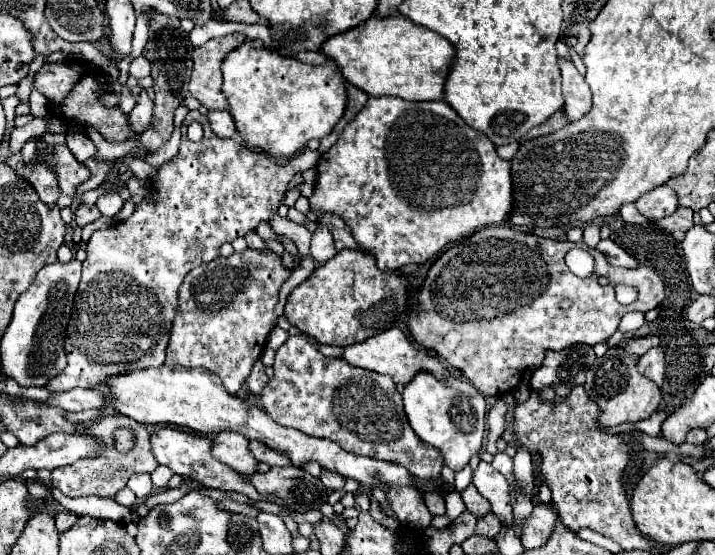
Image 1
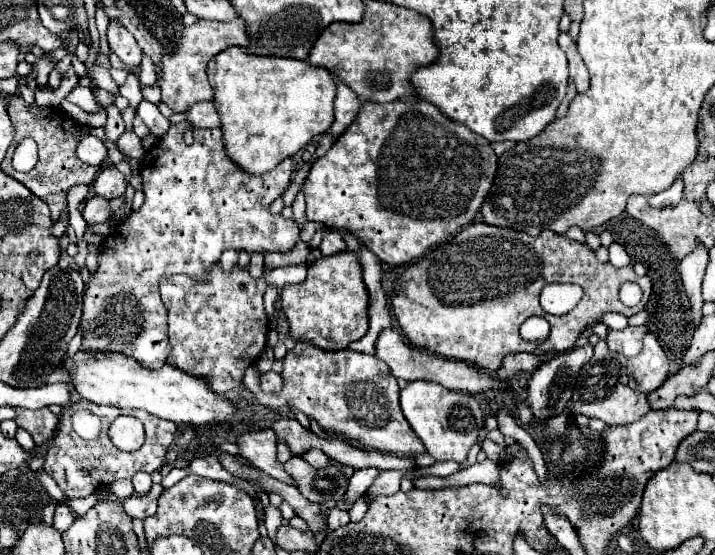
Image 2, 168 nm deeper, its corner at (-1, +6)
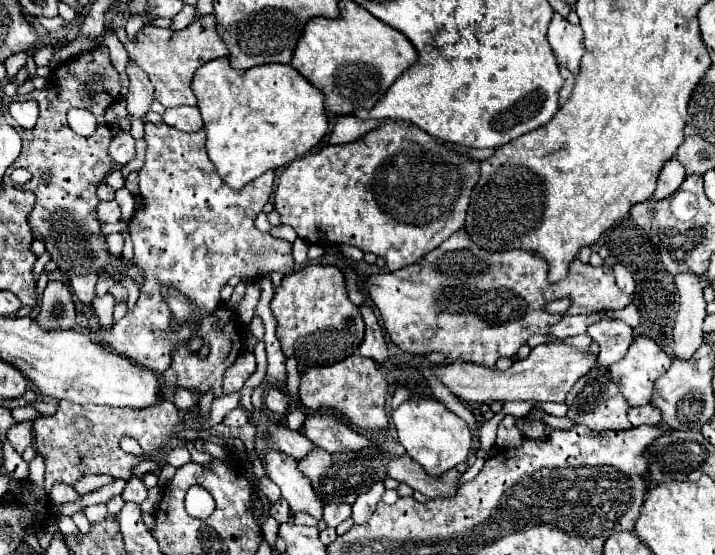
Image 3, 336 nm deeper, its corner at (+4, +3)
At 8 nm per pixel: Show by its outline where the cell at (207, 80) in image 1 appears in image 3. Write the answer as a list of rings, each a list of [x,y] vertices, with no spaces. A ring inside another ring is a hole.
[[[207,14],[207,16],[201,16],[199,20],[193,20],[183,30],[145,26],[145,28],[139,30],[135,44],[129,42],[123,28],[117,28],[117,36],[125,44],[131,60],[137,62],[145,70],[149,80],[153,82],[155,100],[159,100],[165,108],[175,108],[175,106],[181,106],[181,104],[191,104],[191,106],[197,104],[197,98],[195,98],[193,88],[191,88],[195,70],[209,60],[227,56],[227,44],[217,34],[213,14]]]

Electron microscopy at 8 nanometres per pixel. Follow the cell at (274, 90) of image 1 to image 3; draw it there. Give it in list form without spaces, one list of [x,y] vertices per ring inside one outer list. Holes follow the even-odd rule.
[[[217,58],[195,72],[193,92],[199,100],[197,106],[201,110],[207,132],[209,160],[215,164],[215,170],[223,182],[235,190],[243,188],[263,172],[283,168],[297,156],[303,156],[323,140],[329,128],[325,94],[305,76],[301,76],[291,64],[265,64],[249,70],[235,70],[231,68],[229,58]]]

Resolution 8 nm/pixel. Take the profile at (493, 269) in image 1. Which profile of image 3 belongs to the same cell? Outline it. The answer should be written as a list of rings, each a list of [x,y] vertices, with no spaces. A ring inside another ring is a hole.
[[[459,230],[453,236],[449,236],[441,246],[437,246],[427,256],[423,256],[421,262],[405,266],[397,272],[373,274],[365,284],[365,288],[381,312],[385,330],[403,352],[421,354],[421,356],[431,352],[441,352],[451,362],[467,360],[487,368],[493,368],[497,358],[501,356],[511,358],[513,354],[517,354],[519,346],[525,344],[529,336],[533,334],[549,336],[551,326],[561,320],[559,314],[547,314],[543,310],[545,302],[549,300],[571,296],[573,304],[567,310],[567,314],[573,314],[573,316],[601,312],[601,310],[621,310],[633,302],[633,294],[625,294],[617,288],[611,266],[603,264],[593,268],[591,264],[583,264],[579,258],[575,258],[569,266],[567,278],[555,284],[549,282],[547,272],[549,272],[549,264],[537,252],[485,250],[477,246],[465,230]]]

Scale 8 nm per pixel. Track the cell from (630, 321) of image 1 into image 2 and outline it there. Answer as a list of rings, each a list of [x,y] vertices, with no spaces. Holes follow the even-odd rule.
[[[604,313],[600,321],[610,329],[626,329],[628,327],[628,317],[624,317],[620,313]]]

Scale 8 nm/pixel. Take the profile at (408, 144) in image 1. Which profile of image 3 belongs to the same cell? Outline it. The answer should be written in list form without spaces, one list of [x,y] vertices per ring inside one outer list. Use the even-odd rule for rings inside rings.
[[[383,120],[379,124],[379,128],[367,132],[365,136],[347,142],[347,144],[337,144],[337,146],[325,146],[315,154],[307,154],[303,158],[293,160],[281,174],[277,180],[277,190],[275,190],[275,210],[279,210],[281,214],[281,224],[289,224],[295,228],[295,232],[299,234],[299,238],[303,236],[303,240],[311,242],[311,244],[349,244],[355,246],[363,252],[373,252],[375,256],[385,258],[387,268],[399,270],[403,266],[409,266],[413,262],[417,262],[419,258],[423,258],[427,252],[431,252],[435,246],[439,246],[443,240],[447,240],[451,234],[455,234],[457,230],[461,230],[465,226],[465,214],[469,208],[469,198],[471,198],[471,190],[475,188],[479,180],[479,162],[469,158],[467,154],[459,154],[457,150],[451,150],[451,146],[439,142],[435,136],[427,134],[425,130],[421,130],[419,126],[405,122],[405,120]]]

